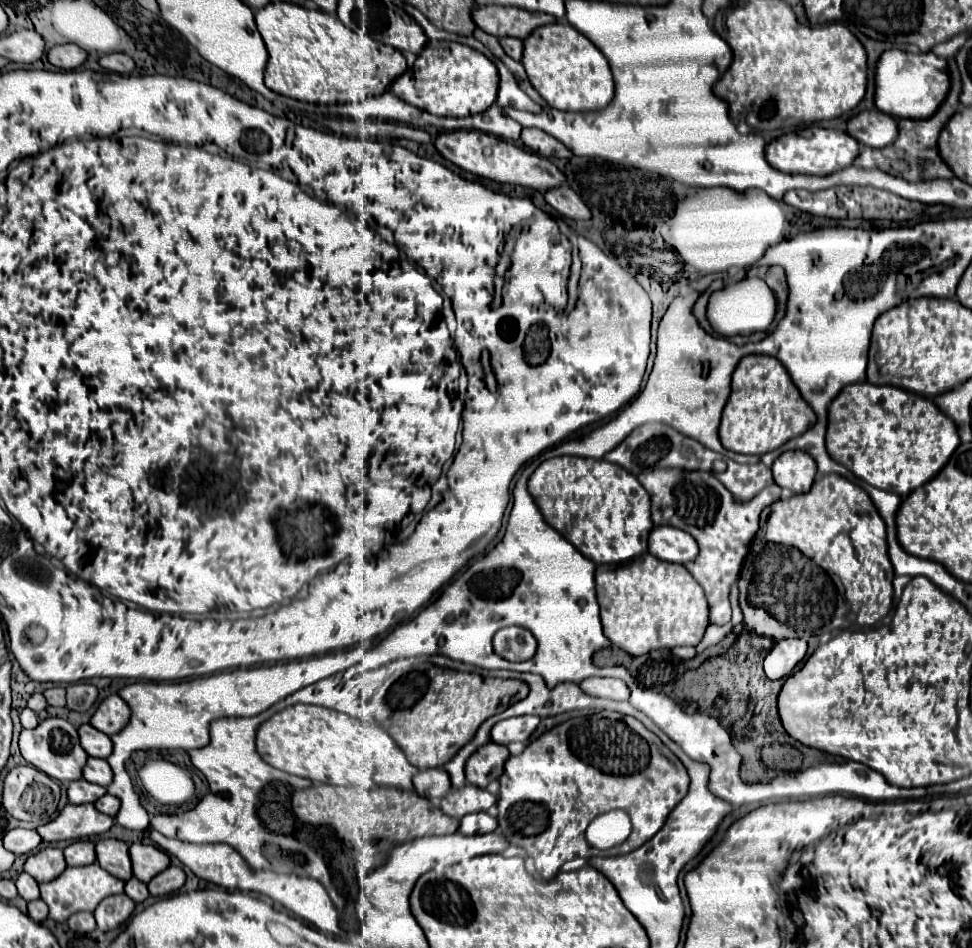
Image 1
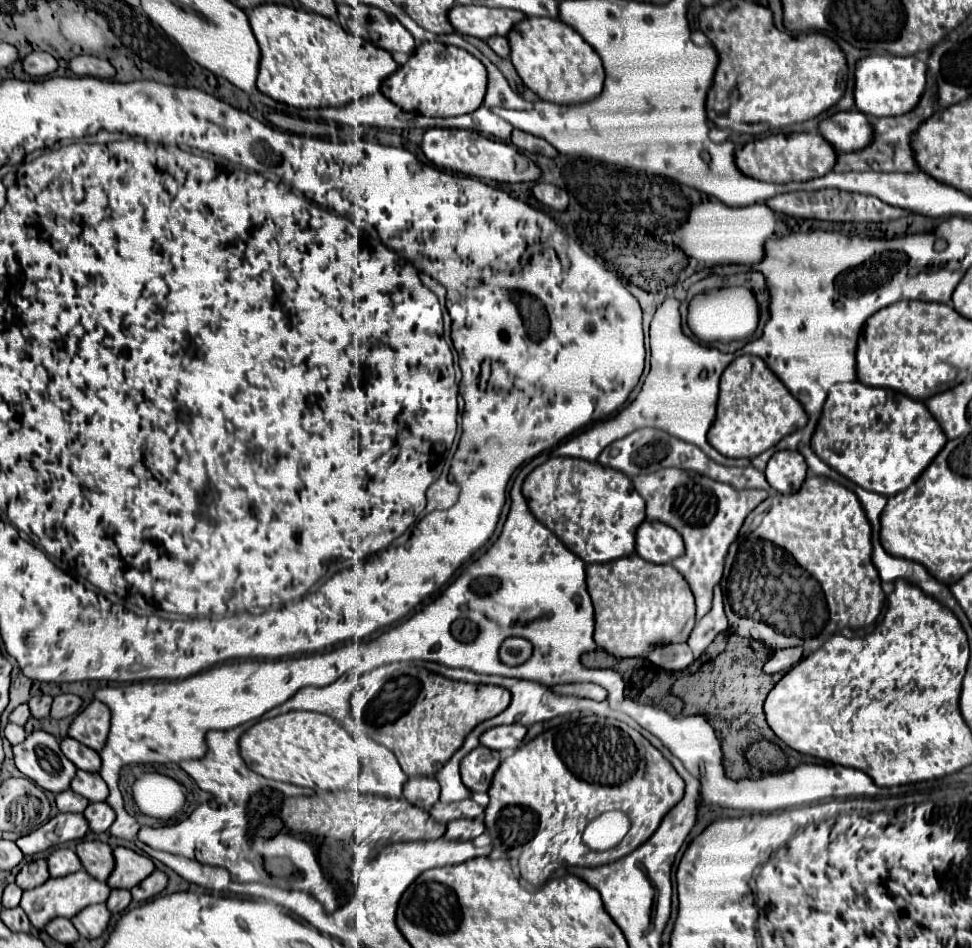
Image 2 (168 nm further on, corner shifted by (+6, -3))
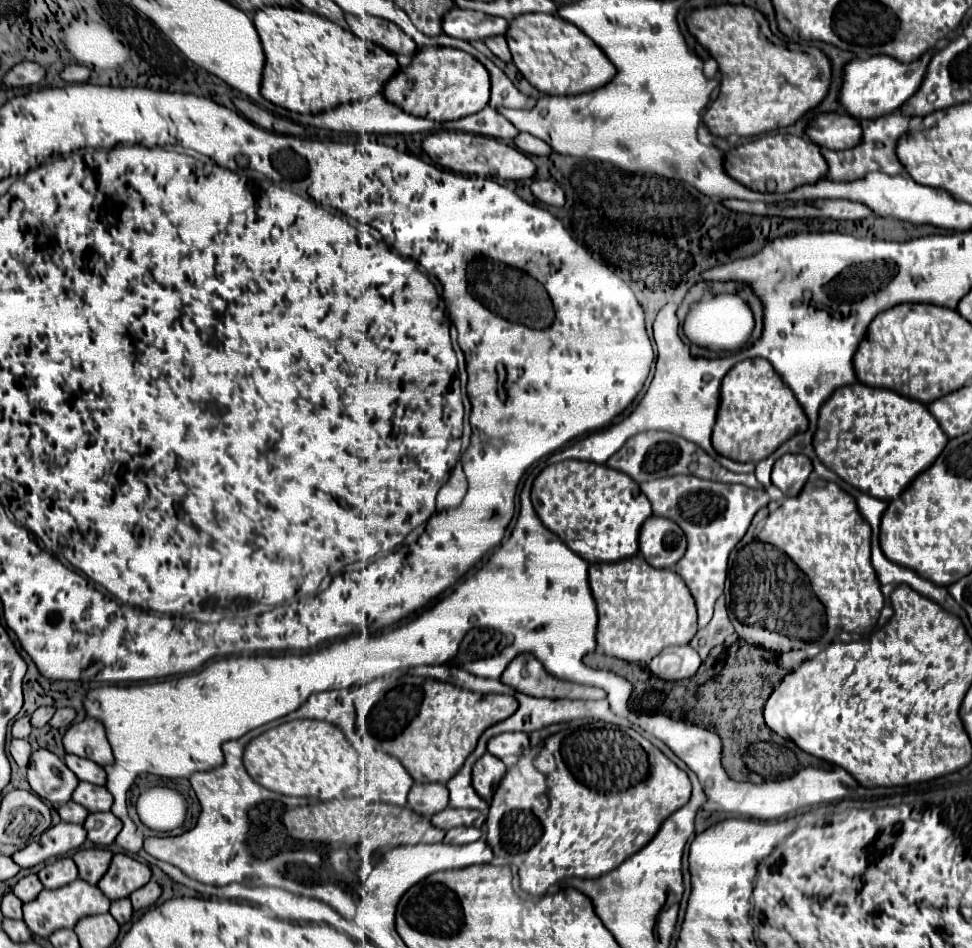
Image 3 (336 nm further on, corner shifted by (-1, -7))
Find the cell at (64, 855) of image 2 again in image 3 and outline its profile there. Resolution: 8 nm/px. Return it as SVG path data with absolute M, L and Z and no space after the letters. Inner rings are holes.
M64 856L64 858L58 858L50 864L46 864L38 872L38 876L40 876L44 888L60 888L78 878L78 866L74 864L74 860L70 856Z

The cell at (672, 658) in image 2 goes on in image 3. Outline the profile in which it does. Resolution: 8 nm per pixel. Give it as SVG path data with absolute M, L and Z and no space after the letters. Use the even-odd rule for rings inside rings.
M670 646L650 662L650 670L662 680L682 680L694 676L700 664L702 660L692 646Z

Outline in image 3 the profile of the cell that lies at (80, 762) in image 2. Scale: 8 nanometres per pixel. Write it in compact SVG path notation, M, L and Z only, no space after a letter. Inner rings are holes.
M66 754L64 762L78 776L78 780L92 782L92 784L98 784L98 786L106 784L106 772L96 762L90 762L88 758L82 758L82 756L76 756L76 754Z

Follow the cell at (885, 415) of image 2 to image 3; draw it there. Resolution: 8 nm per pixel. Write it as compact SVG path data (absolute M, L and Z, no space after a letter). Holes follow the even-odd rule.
M862 382L842 386L824 402L820 408L820 420L816 430L816 454L832 472L836 472L844 482L852 484L860 492L866 492L880 500L894 500L898 498L908 484L924 472L928 466L934 464L938 454L944 450L948 436L940 430L936 418L932 418L930 410L912 398L904 398L894 390L866 386Z

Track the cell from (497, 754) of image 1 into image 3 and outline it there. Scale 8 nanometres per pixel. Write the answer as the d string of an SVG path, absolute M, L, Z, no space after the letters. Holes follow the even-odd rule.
M484 754L472 770L472 786L474 790L480 794L480 798L484 798L486 802L492 800L502 776L506 774L506 766L500 758L492 756L492 754Z

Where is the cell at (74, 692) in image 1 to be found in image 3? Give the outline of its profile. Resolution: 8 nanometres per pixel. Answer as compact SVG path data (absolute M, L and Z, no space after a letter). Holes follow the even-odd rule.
M58 708L56 714L50 720L50 726L54 728L66 728L72 724L72 720L76 718L76 710L74 708Z

